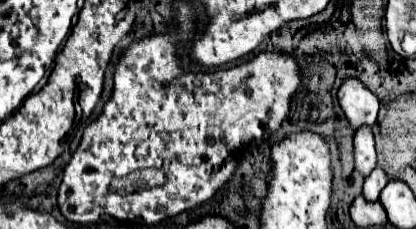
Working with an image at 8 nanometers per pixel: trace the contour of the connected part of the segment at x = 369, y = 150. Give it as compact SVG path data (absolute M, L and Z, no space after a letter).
M362 126L354 136L354 158L356 170L368 176L376 166L376 148L374 148L374 132L372 126Z

